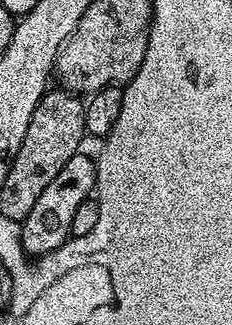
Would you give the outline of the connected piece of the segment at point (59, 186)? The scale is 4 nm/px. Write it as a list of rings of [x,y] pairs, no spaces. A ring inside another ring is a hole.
[[[78,152],[64,163],[64,168],[56,174],[56,179],[40,195],[32,211],[21,221],[22,249],[31,258],[53,255],[65,241],[71,240],[72,218],[80,203],[91,200],[98,183],[98,166],[93,156],[85,157],[85,152]]]

